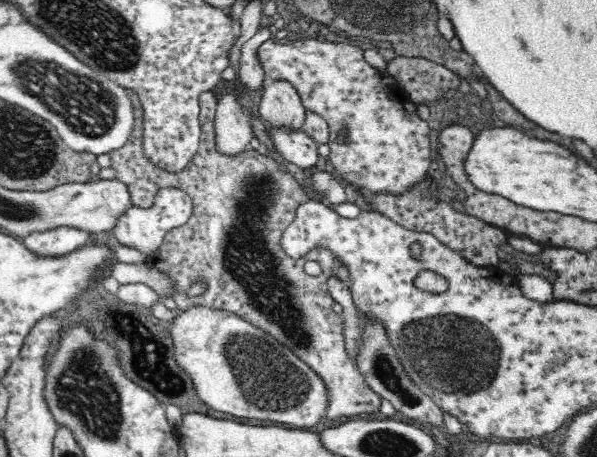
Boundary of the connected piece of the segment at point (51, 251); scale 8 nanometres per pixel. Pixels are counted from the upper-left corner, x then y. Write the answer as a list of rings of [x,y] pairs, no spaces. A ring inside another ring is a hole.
[[[59,228],[45,233],[34,233],[28,238],[24,239],[22,243],[34,255],[41,255],[42,257],[57,257],[58,255],[67,255],[72,251],[76,251],[81,245],[84,246],[92,241],[92,235],[88,232],[82,232],[76,229]]]

